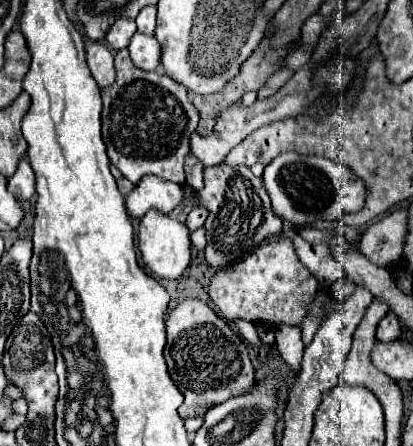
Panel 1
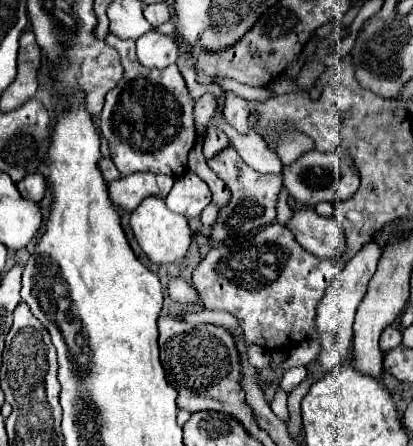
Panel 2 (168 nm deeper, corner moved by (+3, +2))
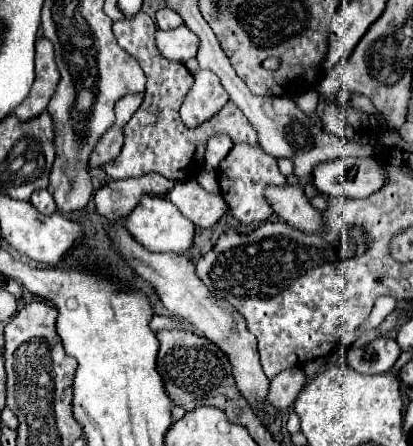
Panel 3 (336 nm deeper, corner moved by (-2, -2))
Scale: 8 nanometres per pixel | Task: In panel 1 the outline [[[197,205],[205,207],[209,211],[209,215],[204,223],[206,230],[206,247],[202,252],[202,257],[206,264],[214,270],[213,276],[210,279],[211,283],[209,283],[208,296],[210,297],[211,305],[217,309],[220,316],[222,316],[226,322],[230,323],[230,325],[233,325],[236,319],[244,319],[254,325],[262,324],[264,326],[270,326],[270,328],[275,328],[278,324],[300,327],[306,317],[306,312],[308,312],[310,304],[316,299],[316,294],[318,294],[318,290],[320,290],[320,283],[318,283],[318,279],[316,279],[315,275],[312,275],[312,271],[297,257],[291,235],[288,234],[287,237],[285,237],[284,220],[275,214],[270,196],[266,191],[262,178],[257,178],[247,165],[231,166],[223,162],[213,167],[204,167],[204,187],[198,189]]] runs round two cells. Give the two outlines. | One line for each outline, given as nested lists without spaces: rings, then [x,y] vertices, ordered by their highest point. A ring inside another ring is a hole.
[[[223,162],[213,167],[204,167],[204,187],[198,189],[197,205],[205,207],[209,211],[204,223],[206,247],[202,252],[202,257],[213,270],[224,269],[235,264],[236,261],[240,261],[240,259],[250,255],[265,240],[284,233],[284,220],[275,214],[262,178],[257,178],[247,165],[231,166]]]
[[[277,234],[269,240],[265,240],[259,247],[255,248],[250,255],[240,261],[236,261],[229,267],[214,270],[208,288],[210,302],[219,312],[226,322],[233,325],[236,319],[250,321],[254,325],[262,324],[275,328],[278,324],[300,327],[310,304],[316,299],[316,294],[320,290],[320,283],[312,271],[299,260],[292,243],[291,235]]]

